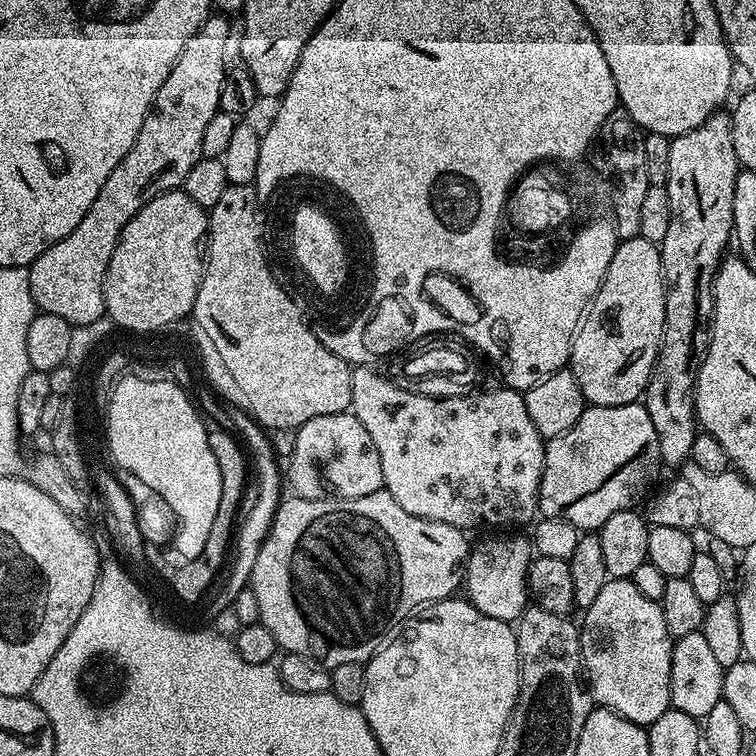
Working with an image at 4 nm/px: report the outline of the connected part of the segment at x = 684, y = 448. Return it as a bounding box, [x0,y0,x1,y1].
[642,110,742,466]

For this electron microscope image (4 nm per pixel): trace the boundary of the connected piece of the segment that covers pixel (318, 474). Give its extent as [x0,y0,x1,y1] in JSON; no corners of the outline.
[286,412,384,500]

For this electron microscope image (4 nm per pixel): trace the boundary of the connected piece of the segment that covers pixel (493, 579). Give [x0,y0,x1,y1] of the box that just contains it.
[462,534,534,622]

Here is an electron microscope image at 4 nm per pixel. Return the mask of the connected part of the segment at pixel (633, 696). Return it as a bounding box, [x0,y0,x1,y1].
[579,578,674,726]

